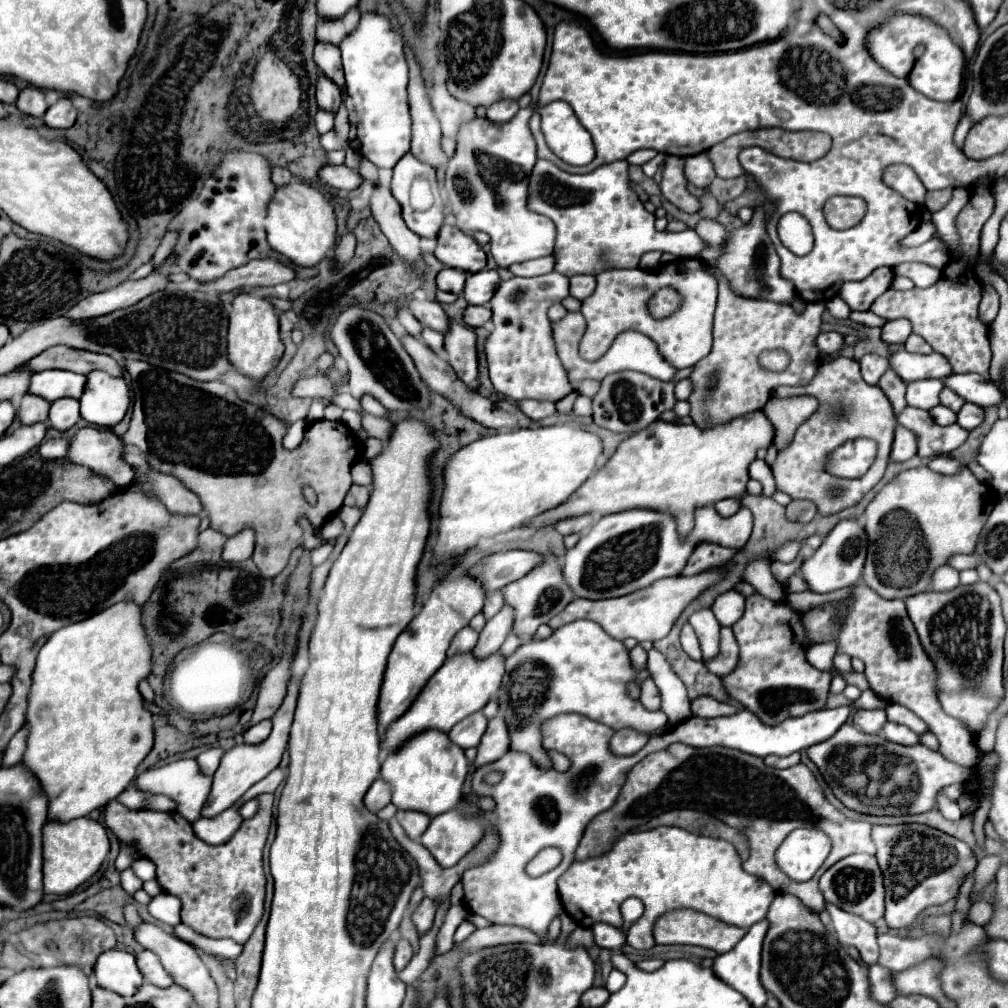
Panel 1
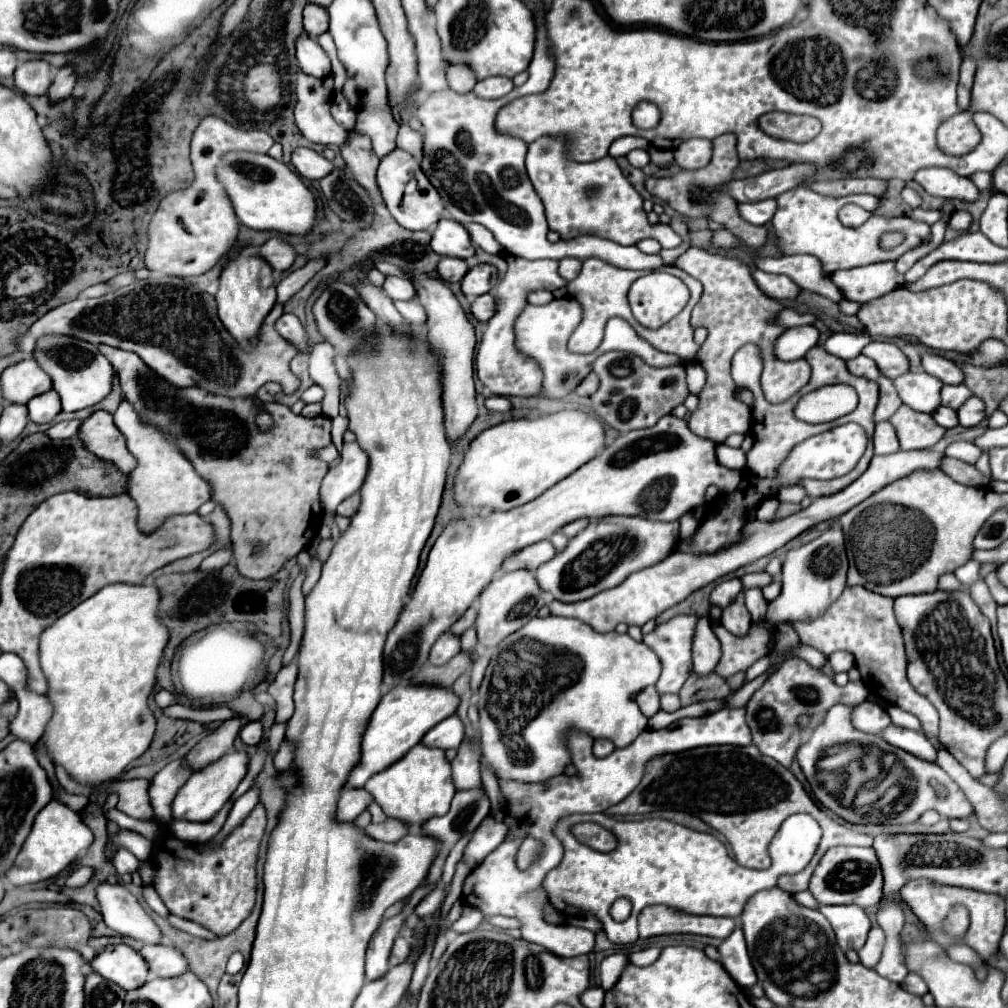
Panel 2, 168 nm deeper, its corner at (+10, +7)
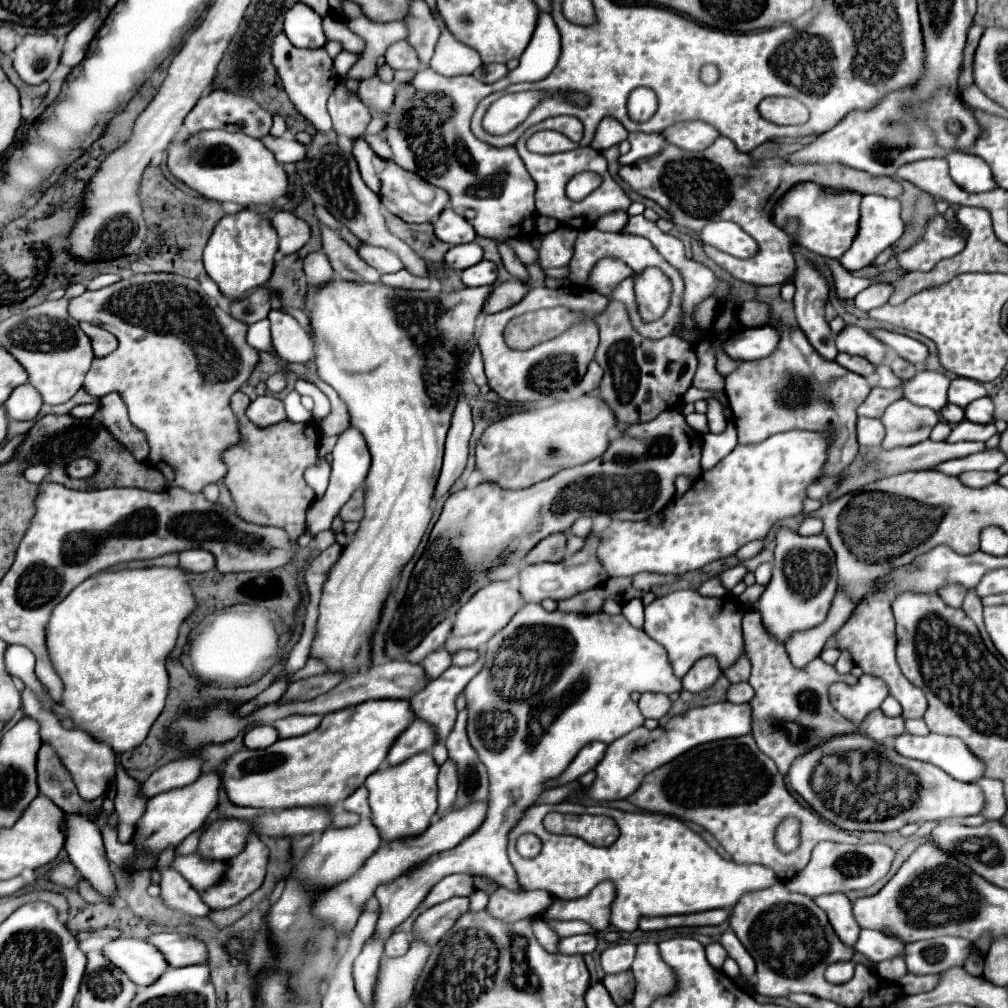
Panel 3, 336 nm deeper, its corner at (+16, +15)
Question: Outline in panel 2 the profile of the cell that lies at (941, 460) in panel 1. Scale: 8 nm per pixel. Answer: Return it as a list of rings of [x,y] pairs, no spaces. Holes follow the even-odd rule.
[[[946,457],[946,465],[942,465],[942,471],[950,475],[956,483],[960,485],[970,485],[970,487],[988,487],[990,477],[984,477],[974,465],[968,465],[964,461],[954,461]]]

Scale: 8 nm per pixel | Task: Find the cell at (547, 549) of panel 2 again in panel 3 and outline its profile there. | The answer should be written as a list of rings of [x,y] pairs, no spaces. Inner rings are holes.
[[[556,533],[552,537],[544,537],[544,541],[540,541],[540,545],[536,545],[536,549],[532,549],[528,553],[528,557],[524,557],[526,565],[532,563],[542,563],[542,561],[562,561],[562,557],[566,555],[566,539],[562,533]]]

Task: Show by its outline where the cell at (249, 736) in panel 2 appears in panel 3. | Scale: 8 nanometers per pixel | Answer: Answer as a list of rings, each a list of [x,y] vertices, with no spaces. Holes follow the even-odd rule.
[[[256,725],[244,735],[244,745],[248,749],[266,749],[278,741],[278,733],[272,725]]]

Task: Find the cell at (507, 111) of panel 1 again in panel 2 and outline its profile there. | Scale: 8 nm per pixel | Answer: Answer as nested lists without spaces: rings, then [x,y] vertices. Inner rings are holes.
[[[486,77],[476,83],[474,93],[484,99],[498,99],[498,97],[504,97],[506,93],[510,93],[512,87],[514,87],[512,79],[508,79],[508,77]]]

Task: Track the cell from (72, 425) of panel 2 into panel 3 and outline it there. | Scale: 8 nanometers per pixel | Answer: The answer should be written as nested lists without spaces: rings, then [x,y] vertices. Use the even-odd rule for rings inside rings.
[[[78,405],[78,407],[74,407],[68,415],[80,417],[80,419],[90,419],[96,411],[98,411],[98,405]]]

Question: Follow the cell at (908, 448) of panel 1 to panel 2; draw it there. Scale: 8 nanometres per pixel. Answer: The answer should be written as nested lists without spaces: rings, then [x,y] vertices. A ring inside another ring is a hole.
[[[888,421],[876,423],[872,443],[874,443],[874,453],[876,453],[876,455],[894,453],[894,451],[900,449],[898,439],[896,439],[896,433],[894,433],[894,427],[892,427]]]

